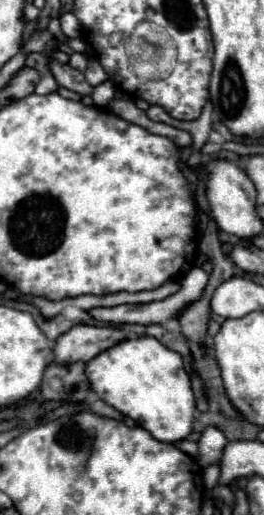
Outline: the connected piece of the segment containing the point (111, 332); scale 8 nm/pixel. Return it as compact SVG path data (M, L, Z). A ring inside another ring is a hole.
M75 325L71 331L63 333L55 345L55 361L69 365L75 361L91 361L101 351L121 343L125 333L119 327L93 327Z

